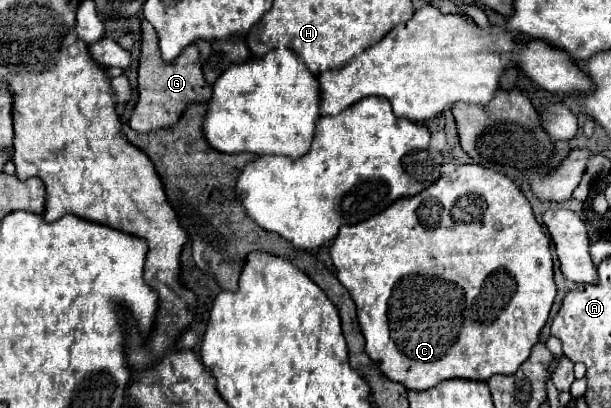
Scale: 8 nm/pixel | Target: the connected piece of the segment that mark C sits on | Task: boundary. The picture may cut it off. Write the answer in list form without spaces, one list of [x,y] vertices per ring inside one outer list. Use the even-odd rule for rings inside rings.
[[[464,164],[458,166],[452,174],[442,176],[432,188],[426,188],[420,196],[400,198],[384,212],[352,226],[340,228],[332,248],[332,262],[336,266],[338,280],[350,292],[356,310],[362,334],[366,338],[366,354],[380,366],[380,370],[392,380],[402,384],[408,390],[428,390],[434,384],[440,384],[450,378],[466,378],[466,380],[482,380],[486,382],[494,374],[514,374],[530,356],[532,346],[540,338],[540,330],[544,328],[550,308],[556,298],[556,282],[554,282],[554,260],[550,252],[550,238],[544,228],[538,224],[530,202],[522,194],[522,190],[504,174],[484,168],[480,164]],[[416,272],[426,272],[426,278],[420,278]]]

